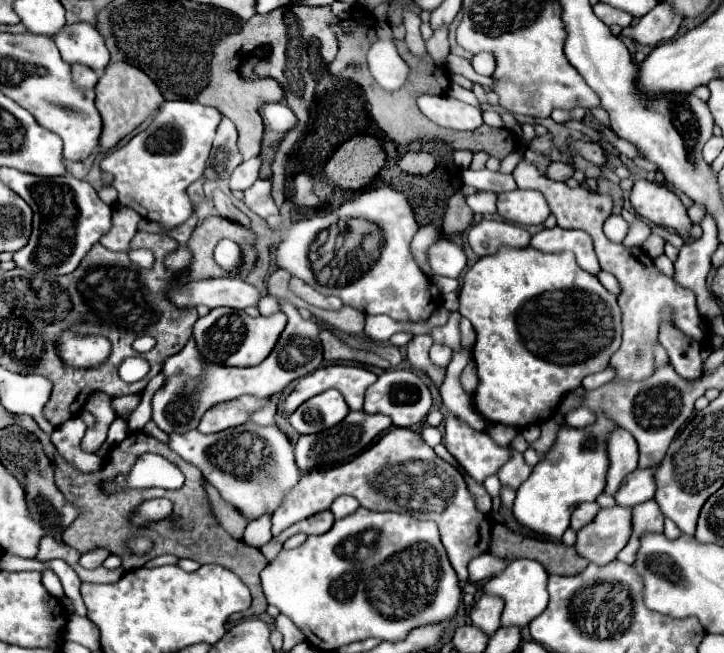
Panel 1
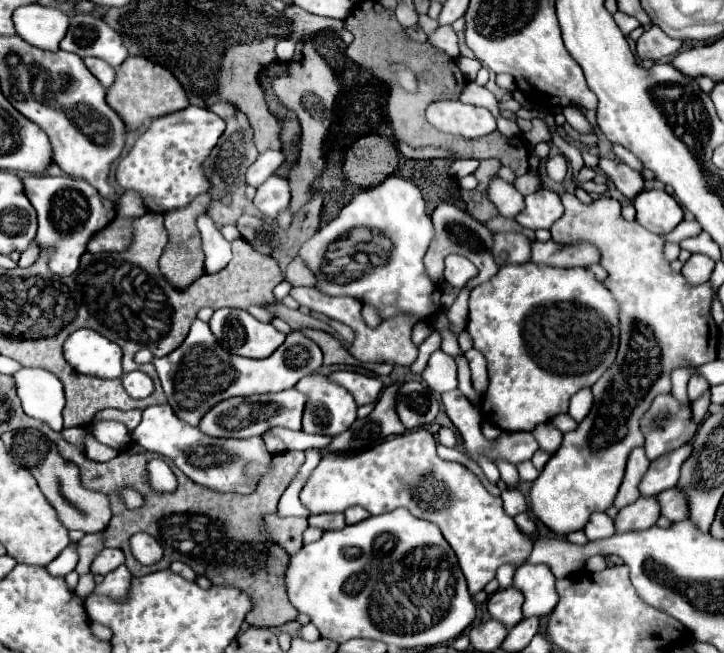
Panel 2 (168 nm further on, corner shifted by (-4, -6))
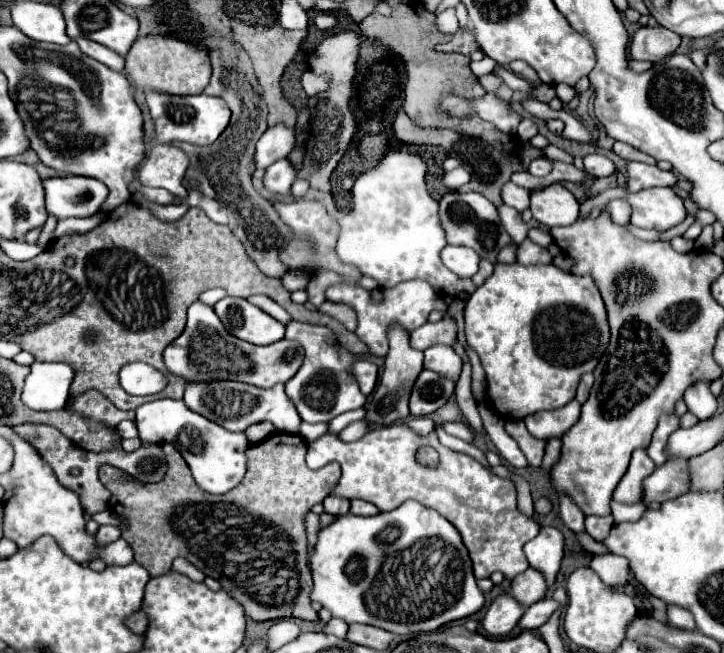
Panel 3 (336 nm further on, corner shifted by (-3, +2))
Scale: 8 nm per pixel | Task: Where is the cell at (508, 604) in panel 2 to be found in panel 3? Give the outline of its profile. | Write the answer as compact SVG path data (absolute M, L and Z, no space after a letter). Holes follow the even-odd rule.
M528 568L526 572L518 574L510 584L510 594L524 606L530 606L536 600L544 598L546 590L548 590L548 586L546 586L544 574L534 568Z

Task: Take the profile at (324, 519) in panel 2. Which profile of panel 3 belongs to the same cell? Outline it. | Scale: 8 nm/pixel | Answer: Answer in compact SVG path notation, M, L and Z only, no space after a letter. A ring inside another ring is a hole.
M328 496L324 500L324 508L328 514L336 514L336 516L342 516L342 514L348 514L350 510L350 500L348 498L340 498L340 496Z

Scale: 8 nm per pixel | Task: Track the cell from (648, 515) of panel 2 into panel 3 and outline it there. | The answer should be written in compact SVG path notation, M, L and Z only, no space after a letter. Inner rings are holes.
M676 458L676 462L666 462L664 466L656 468L644 480L644 504L652 502L666 502L690 490L690 472L688 462L684 458Z

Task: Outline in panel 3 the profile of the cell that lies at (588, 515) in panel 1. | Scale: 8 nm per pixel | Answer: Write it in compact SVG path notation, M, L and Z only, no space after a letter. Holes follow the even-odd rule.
M586 516L586 532L596 540L602 542L608 534L610 528L614 526L614 518L612 516Z

